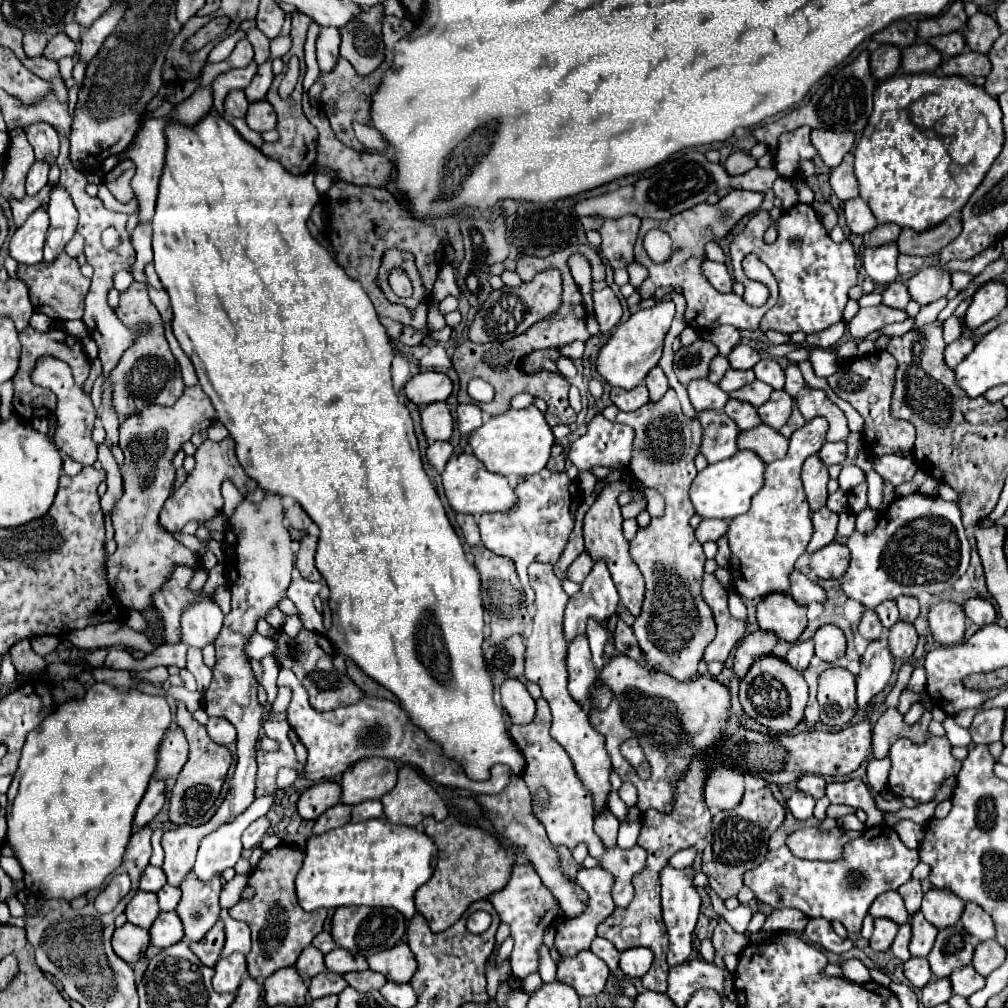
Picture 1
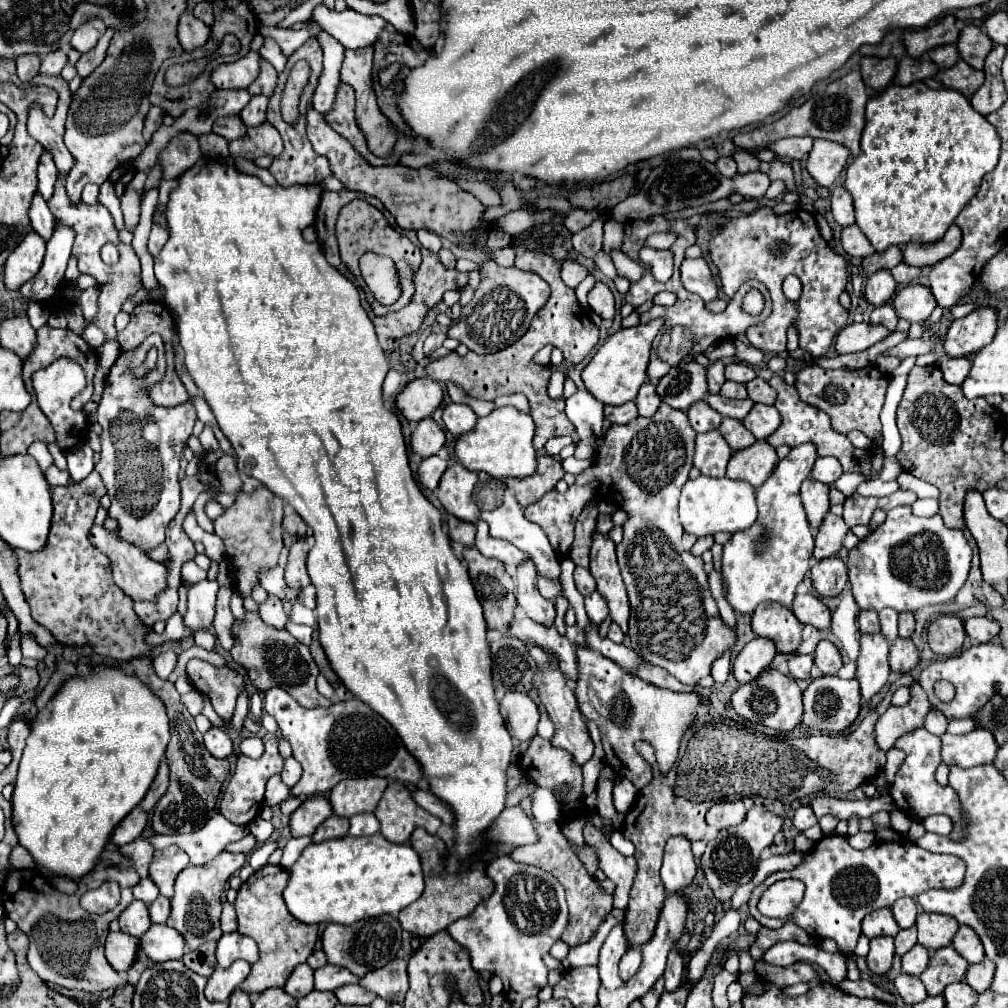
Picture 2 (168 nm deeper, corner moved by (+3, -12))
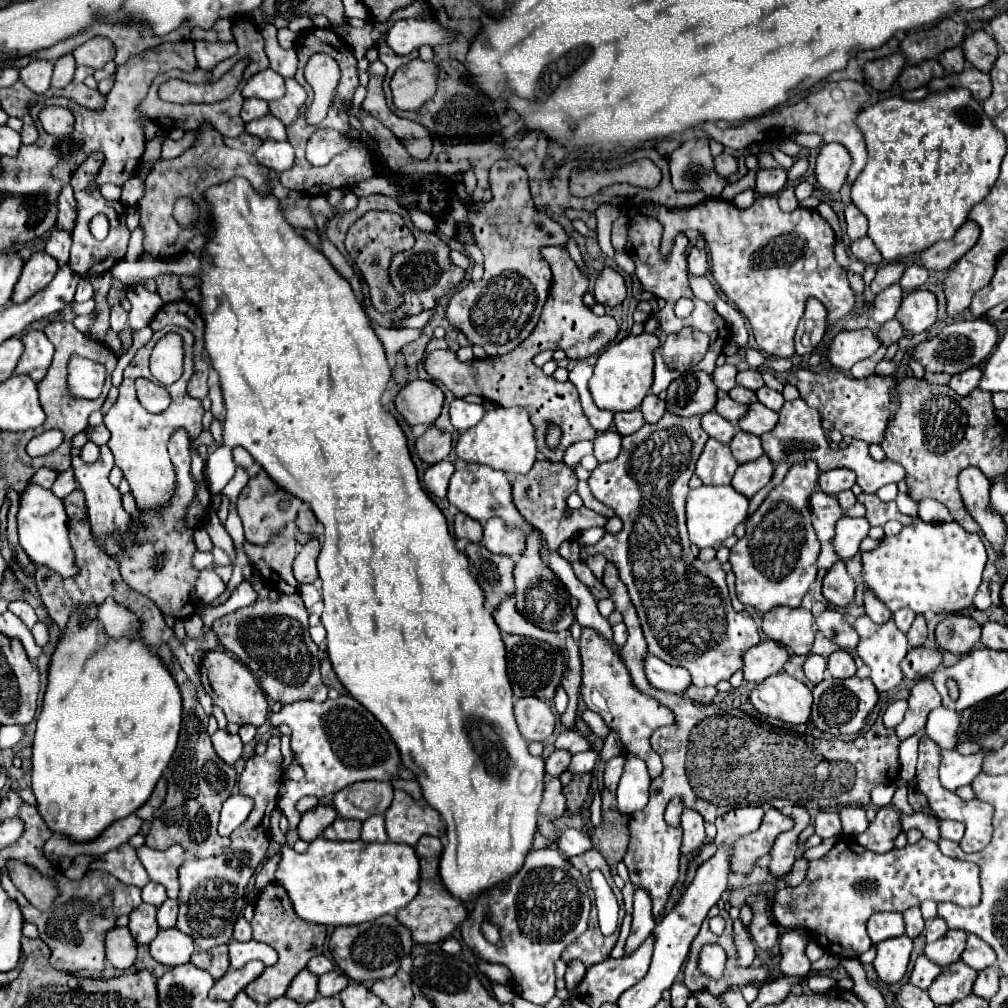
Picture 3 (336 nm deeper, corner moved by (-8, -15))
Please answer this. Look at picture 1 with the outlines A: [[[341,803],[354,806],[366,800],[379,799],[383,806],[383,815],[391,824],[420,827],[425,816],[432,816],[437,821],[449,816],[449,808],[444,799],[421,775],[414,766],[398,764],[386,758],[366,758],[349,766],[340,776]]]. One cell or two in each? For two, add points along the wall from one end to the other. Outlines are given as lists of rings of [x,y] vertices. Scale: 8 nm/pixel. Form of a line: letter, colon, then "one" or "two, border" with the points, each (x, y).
A: two, border (399, 766), (395, 783), (379, 799)

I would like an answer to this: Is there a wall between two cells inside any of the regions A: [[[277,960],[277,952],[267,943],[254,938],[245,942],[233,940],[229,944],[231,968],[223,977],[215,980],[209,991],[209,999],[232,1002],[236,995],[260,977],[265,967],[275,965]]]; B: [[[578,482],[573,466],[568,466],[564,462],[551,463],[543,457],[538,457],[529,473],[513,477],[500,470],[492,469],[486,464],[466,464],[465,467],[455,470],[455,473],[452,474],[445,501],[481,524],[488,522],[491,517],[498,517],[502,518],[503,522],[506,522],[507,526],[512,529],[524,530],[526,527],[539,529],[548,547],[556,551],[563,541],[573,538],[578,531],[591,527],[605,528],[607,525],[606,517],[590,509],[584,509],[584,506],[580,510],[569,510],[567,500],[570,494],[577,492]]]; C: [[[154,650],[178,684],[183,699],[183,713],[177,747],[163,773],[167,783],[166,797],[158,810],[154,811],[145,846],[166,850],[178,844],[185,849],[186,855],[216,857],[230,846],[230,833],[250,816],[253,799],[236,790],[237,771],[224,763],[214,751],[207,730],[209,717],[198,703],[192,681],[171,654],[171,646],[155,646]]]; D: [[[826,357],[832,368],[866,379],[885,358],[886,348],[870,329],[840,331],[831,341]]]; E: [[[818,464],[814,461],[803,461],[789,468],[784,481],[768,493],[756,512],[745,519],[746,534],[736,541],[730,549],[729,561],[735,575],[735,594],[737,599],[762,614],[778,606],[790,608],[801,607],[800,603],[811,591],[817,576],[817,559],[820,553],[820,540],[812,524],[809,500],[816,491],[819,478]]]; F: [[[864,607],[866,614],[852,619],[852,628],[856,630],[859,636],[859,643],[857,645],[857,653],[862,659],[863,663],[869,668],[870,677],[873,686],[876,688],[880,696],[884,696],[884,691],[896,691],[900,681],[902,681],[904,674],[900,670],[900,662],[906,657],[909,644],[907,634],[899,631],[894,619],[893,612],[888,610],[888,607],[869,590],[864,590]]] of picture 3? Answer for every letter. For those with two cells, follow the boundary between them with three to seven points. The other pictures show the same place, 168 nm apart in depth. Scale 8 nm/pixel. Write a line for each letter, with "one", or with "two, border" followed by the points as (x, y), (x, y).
A: two, border (266, 966), (258, 959), (253, 959), (242, 966), (231, 968)
B: two, border (511, 477), (510, 490), (513, 505), (528, 526)
C: two, border (236, 790), (221, 804), (218, 815), (217, 832), (228, 838)
D: two, border (880, 345), (872, 354), (859, 360), (849, 372)
E: one
F: two, border (865, 615), (877, 623), (891, 618)

